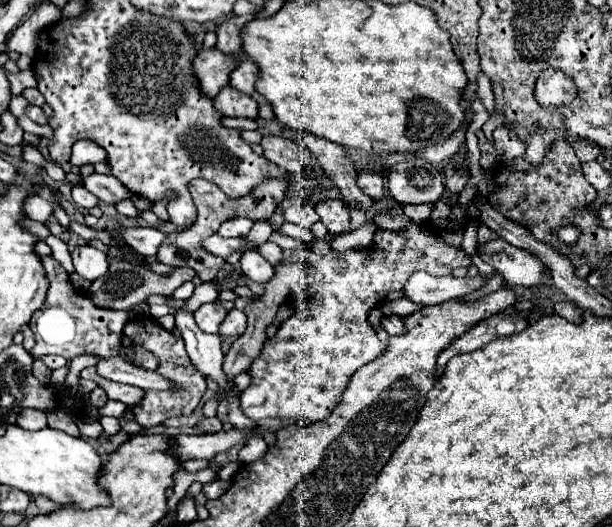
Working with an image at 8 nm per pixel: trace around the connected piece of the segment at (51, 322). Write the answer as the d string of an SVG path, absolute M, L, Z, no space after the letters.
M42 257L42 265L46 269L46 277L50 281L48 297L40 311L32 317L32 331L36 335L36 345L32 349L34 359L42 359L44 355L62 355L68 361L90 353L98 357L114 357L120 353L122 327L128 321L126 311L106 311L102 307L94 307L90 297L82 297L74 285L70 283L70 275L54 257Z

